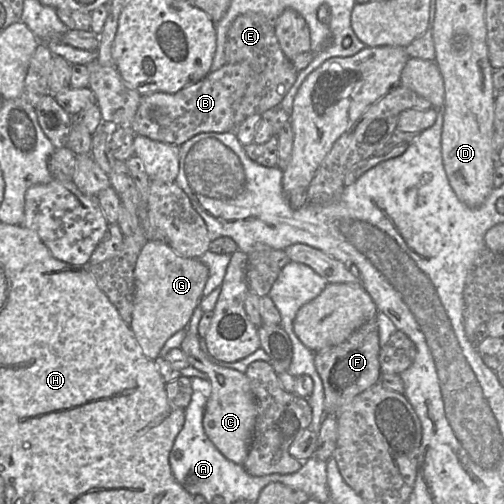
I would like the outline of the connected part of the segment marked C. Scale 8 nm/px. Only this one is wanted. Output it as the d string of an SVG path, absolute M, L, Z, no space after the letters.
M189 331L180 349L186 355L190 366L206 373L211 383L211 394L203 416L203 428L207 437L228 460L243 465L249 452L258 413L247 376L243 372L218 365L216 362L223 361L211 357L200 337Z

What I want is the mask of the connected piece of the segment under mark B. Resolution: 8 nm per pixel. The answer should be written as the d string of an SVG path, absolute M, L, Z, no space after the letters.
M226 63L202 80L176 93L154 92L142 96L130 128L136 136L179 146L199 133L235 130L235 103L245 93L254 73L249 63Z

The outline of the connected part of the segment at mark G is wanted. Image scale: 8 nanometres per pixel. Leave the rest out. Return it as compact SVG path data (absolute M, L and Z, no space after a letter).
M150 240L143 246L134 270L135 292L129 326L148 359L154 360L161 357L160 351L166 341L188 325L195 308L204 297L203 289L208 276L208 267L198 258L178 255L165 241Z

